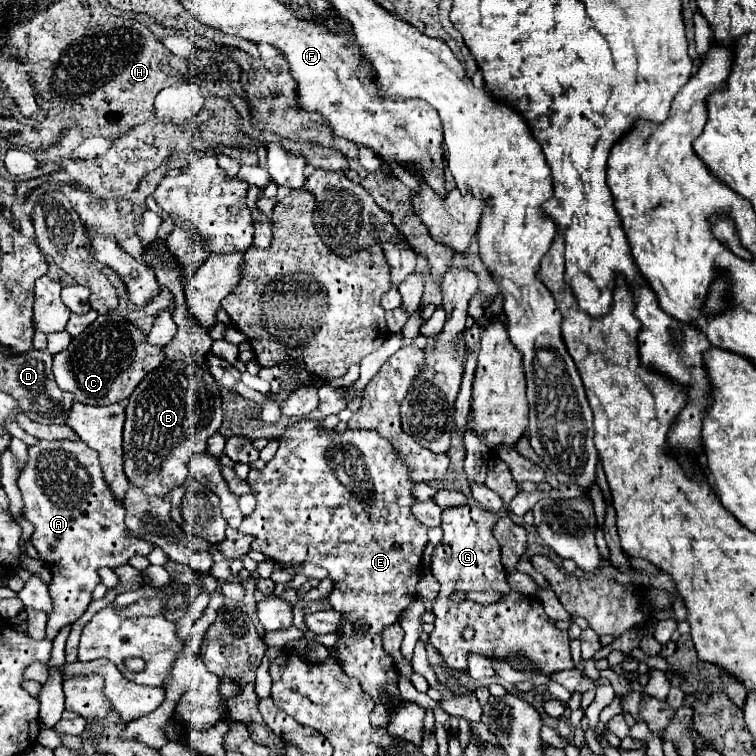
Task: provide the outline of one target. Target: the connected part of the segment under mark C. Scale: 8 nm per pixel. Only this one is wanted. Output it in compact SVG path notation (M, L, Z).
M102 314L90 324L84 334L68 346L66 352L54 356L54 376L62 390L76 396L78 402L90 406L108 406L126 400L148 372L160 366L164 352L160 346L146 342L142 330L130 324L120 314Z

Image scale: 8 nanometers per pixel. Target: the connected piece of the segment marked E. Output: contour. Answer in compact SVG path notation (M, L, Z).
M300 420L296 422L294 426L290 426L284 436L280 438L280 446L278 446L278 452L276 456L262 468L262 470L250 470L250 474L246 476L246 482L248 486L252 488L252 494L256 496L256 508L250 516L246 516L240 524L240 532L248 532L254 536L254 542L252 542L252 550L258 550L262 552L266 558L274 560L276 564L282 564L282 566L298 566L298 564L304 564L304 562L312 562L316 566L322 566L330 572L330 578L334 582L334 588L328 596L328 604L332 606L332 610L340 612L342 614L342 622L340 622L340 628L338 628L338 634L340 634L340 640L336 642L336 646L330 650L332 658L342 666L342 670L348 674L348 676L354 676L362 690L372 696L374 700L374 712L370 716L370 724L374 728L388 728L390 724L390 708L386 706L384 702L384 696L390 700L390 702L406 702L402 696L400 696L400 690L398 690L398 672L394 670L396 668L396 658L390 656L384 646L382 646L382 630L390 624L396 624L400 620L400 614L408 608L408 604L412 600L416 600L416 584L420 580L420 564L422 564L422 554L424 554L424 548L426 548L426 542L428 542L428 528L410 512L410 506L416 502L414 496L410 494L410 488L414 486L408 478L410 470L404 466L402 458L394 452L394 448L390 446L388 440L384 440L378 432L372 432L372 430L344 430L344 432L334 432L334 430L320 430L318 428L318 422L316 420Z

